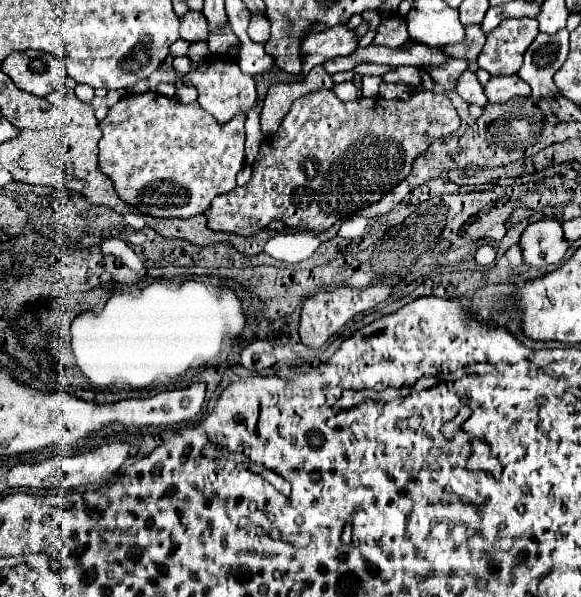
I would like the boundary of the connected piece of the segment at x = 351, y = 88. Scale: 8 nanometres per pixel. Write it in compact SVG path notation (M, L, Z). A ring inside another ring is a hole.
M351 81L336 84L333 87L332 91L342 101L352 101L357 99L360 95L359 90L355 87L353 82Z

